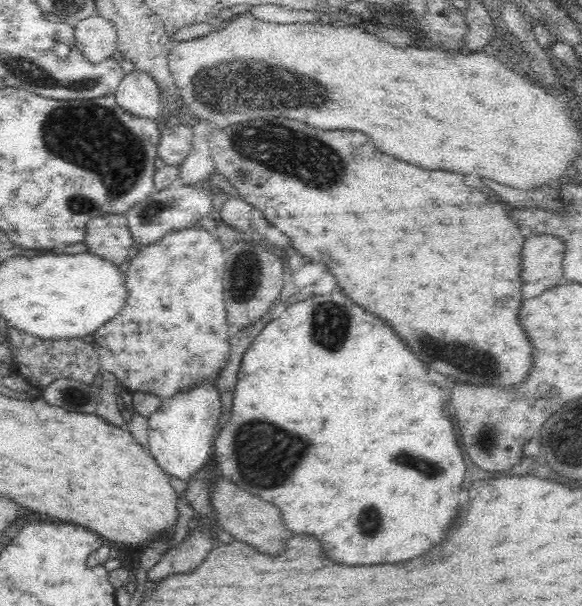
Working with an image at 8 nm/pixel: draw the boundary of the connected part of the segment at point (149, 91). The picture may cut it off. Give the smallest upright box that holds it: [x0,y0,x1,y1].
[114,70,163,122]

